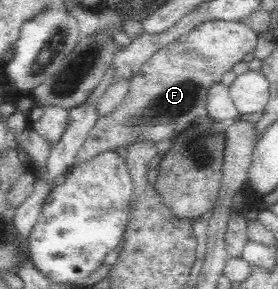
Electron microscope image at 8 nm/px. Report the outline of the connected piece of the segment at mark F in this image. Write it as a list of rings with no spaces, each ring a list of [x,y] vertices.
[[[206,21],[153,53],[152,57],[140,67],[138,74],[130,80],[129,90],[119,106],[109,114],[99,116],[84,145],[75,155],[74,166],[100,153],[116,152],[119,147],[130,148],[141,140],[152,144],[168,141],[188,130],[190,125],[202,123],[208,115],[207,95],[210,87],[218,84],[222,76],[231,71],[234,65],[242,62],[244,55],[254,52],[257,40],[258,34],[239,21]]]

